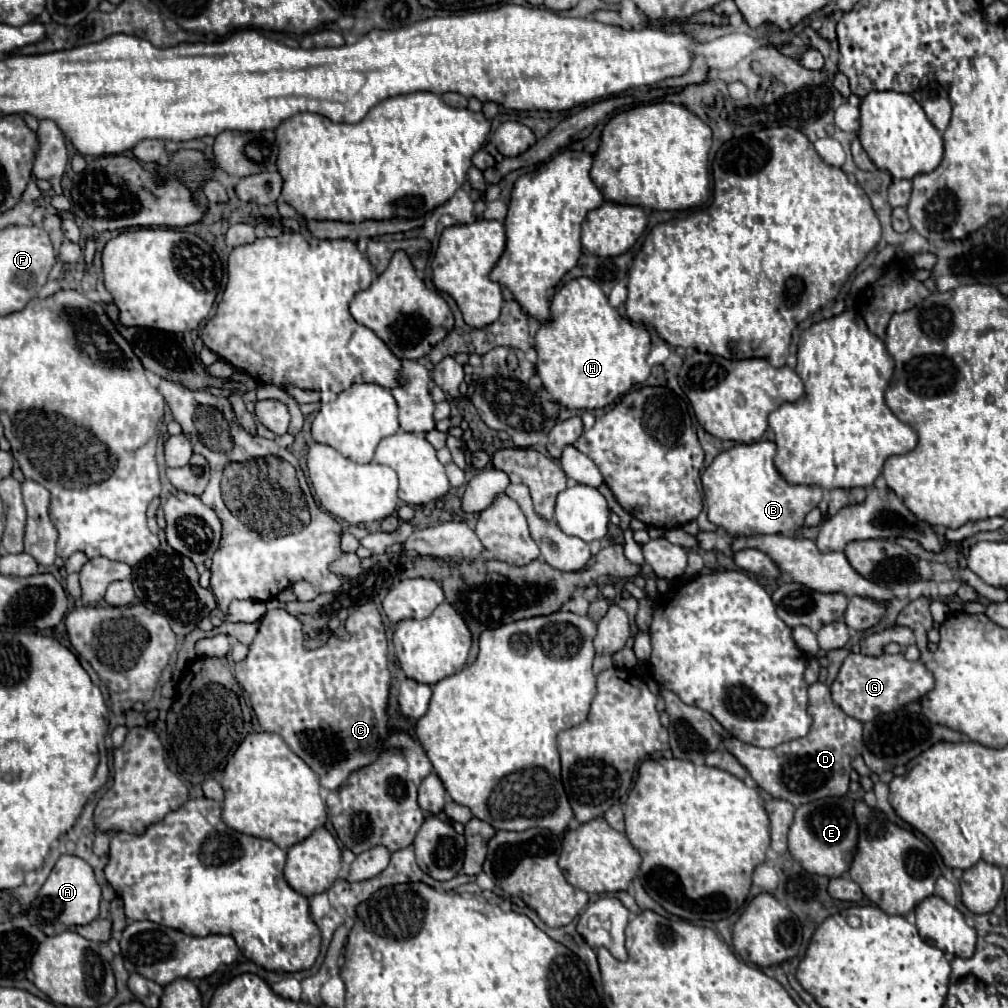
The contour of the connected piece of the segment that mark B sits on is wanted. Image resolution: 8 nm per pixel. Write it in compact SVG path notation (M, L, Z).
M771 441L735 445L733 449L715 457L715 461L701 475L711 523L729 533L739 533L745 537L773 533L791 535L803 525L805 515L823 499L823 489L815 485L785 483L773 465L773 457L775 443Z

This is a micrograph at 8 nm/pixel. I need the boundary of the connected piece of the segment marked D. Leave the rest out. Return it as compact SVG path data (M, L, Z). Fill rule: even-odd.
M825 683L809 685L809 707L811 707L811 737L803 737L803 743L795 741L795 759L793 759L793 743L783 743L771 749L761 749L749 743L739 741L737 737L727 737L723 747L749 771L749 777L757 787L767 791L769 795L789 801L799 807L809 801L817 801L823 797L841 797L849 791L849 773L851 761L861 755L863 749L863 725L845 715L831 699L831 691Z

